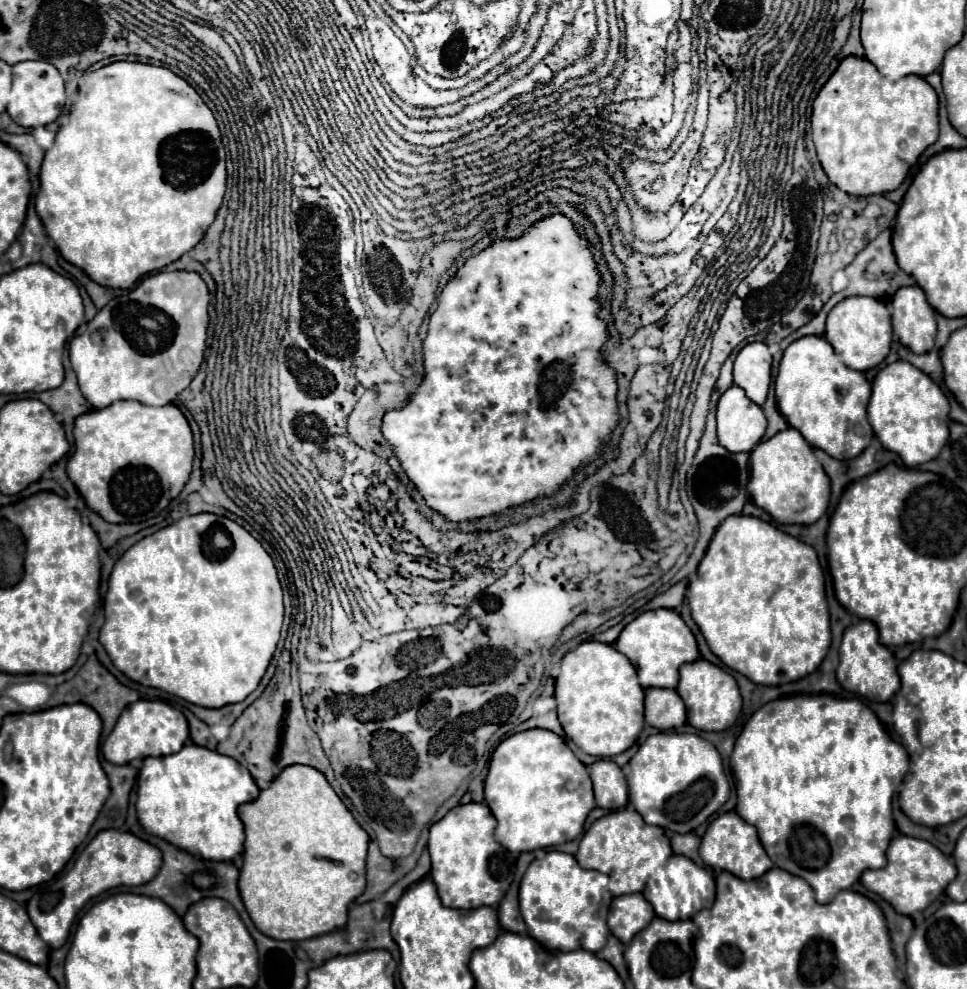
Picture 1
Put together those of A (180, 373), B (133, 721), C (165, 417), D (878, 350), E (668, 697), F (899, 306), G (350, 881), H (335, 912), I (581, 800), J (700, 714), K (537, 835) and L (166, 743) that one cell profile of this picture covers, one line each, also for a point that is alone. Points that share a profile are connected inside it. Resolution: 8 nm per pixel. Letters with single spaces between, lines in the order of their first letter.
A
B L
C
D
E
F
G H
I K
J

